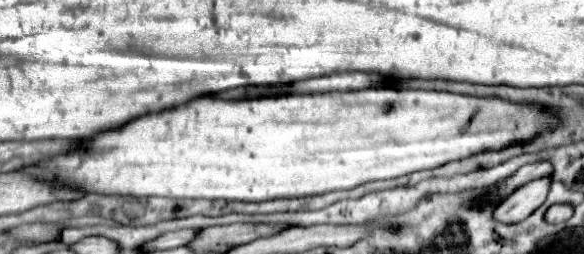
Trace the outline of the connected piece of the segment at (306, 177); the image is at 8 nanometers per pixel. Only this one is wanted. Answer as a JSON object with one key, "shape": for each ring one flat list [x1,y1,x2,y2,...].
{"shape":[[361,89,361,91,343,91,343,93,311,93,311,95,281,95,281,97,259,97,259,99,241,99,241,101,223,101,211,97,197,97,179,107,171,107,157,113,145,113,119,129,101,131,91,137,91,145,87,149,79,149,79,153,67,153,67,157,55,157,55,161,43,161,43,165,23,167,26,174,43,180,57,180,65,184,83,185,87,193,95,195,121,195,121,197,171,197,171,199,225,199,225,201,271,201,283,197,307,197,319,195,339,189,353,189,369,181,377,179,393,179,413,171,435,169,449,161,457,161,487,149,503,149,513,141,527,141,541,133,543,129,551,129,557,125,557,119,547,113,545,107,537,105,515,105,499,99,479,99,465,97,455,93,439,93,439,91,397,91,397,89]]}

